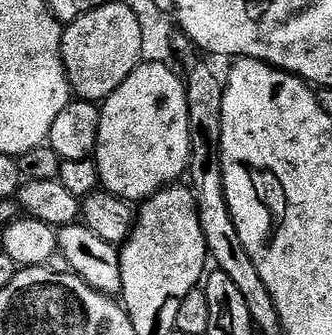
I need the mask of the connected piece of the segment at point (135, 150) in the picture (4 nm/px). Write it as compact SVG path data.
M141 60L140 66L100 105L98 143L94 154L99 184L129 203L143 203L158 191L177 184L187 174L192 153L185 78L160 61L148 60Z

